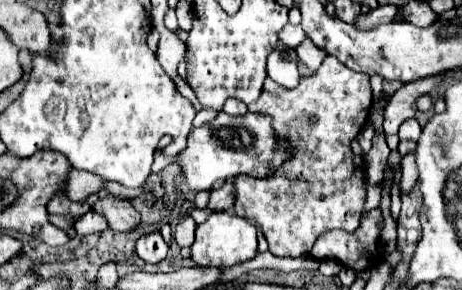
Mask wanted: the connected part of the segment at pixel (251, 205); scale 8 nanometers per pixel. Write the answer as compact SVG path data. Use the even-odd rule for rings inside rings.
M328 55L315 75L303 77L299 87L285 89L275 81L267 79L263 85L261 97L249 105L253 113L265 113L273 117L273 129L279 135L287 135L293 143L293 157L285 161L271 177L253 179L249 175L239 175L233 179L235 183L235 213L245 219L257 219L263 227L265 239L269 243L269 251L279 257L301 257L307 255L315 243L315 239L331 229L355 231L359 227L359 219L365 203L365 187L363 187L363 159L353 155L351 141L367 123L367 111L371 109L371 87L369 77L359 75Z

